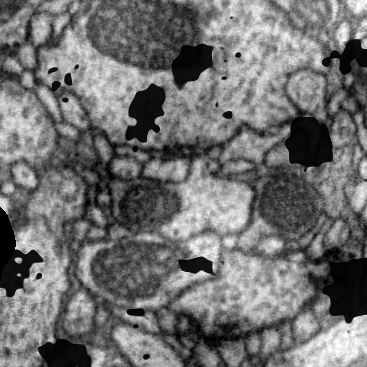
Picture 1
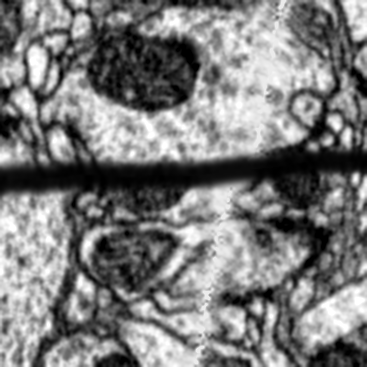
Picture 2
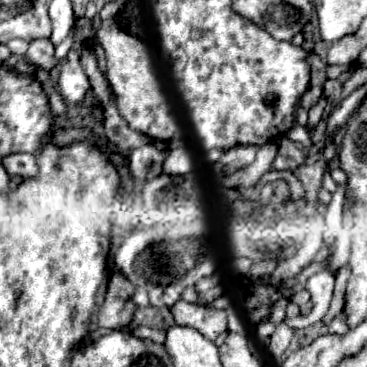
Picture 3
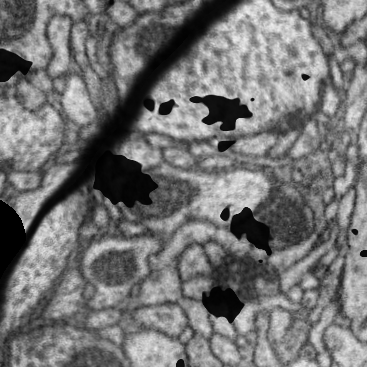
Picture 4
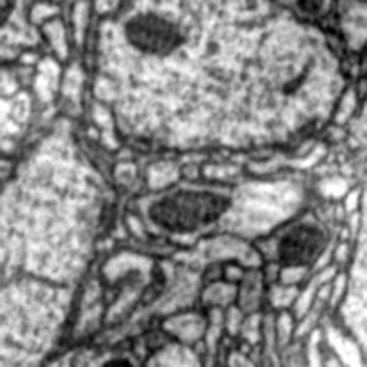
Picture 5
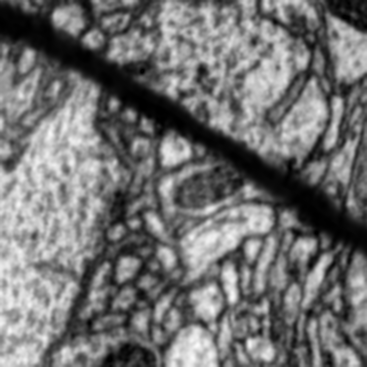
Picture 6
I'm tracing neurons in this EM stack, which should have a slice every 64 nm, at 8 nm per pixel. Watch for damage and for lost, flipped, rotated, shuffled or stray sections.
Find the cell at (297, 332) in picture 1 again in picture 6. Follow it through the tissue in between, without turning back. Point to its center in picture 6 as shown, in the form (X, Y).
(293, 298)

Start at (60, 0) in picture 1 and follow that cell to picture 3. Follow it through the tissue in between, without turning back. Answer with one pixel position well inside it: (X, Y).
(80, 1)

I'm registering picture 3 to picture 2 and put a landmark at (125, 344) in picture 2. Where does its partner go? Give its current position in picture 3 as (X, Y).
(160, 344)

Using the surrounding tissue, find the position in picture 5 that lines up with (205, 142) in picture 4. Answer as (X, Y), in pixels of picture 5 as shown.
(217, 150)

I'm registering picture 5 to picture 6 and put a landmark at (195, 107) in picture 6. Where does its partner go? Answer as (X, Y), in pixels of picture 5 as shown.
(208, 82)

